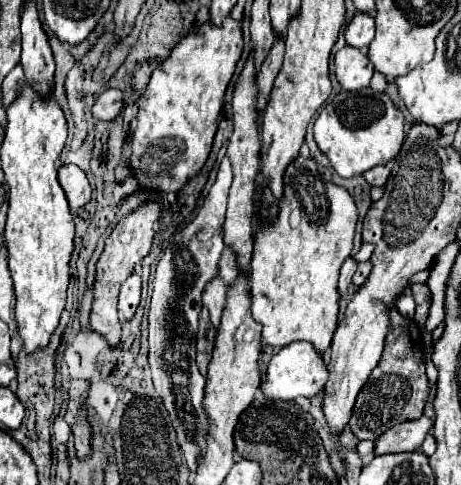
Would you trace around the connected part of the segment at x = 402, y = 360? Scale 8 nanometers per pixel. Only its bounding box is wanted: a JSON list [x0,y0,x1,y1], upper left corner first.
[348,311,430,441]

